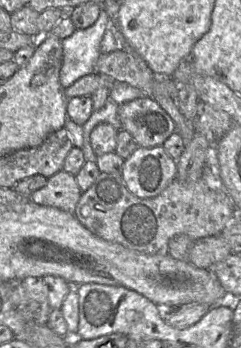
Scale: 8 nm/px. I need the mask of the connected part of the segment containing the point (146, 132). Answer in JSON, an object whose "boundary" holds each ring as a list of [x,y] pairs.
{"boundary":[[[148,96],[120,104],[118,117],[121,130],[130,133],[139,147],[162,146],[177,131],[168,113]]]}

